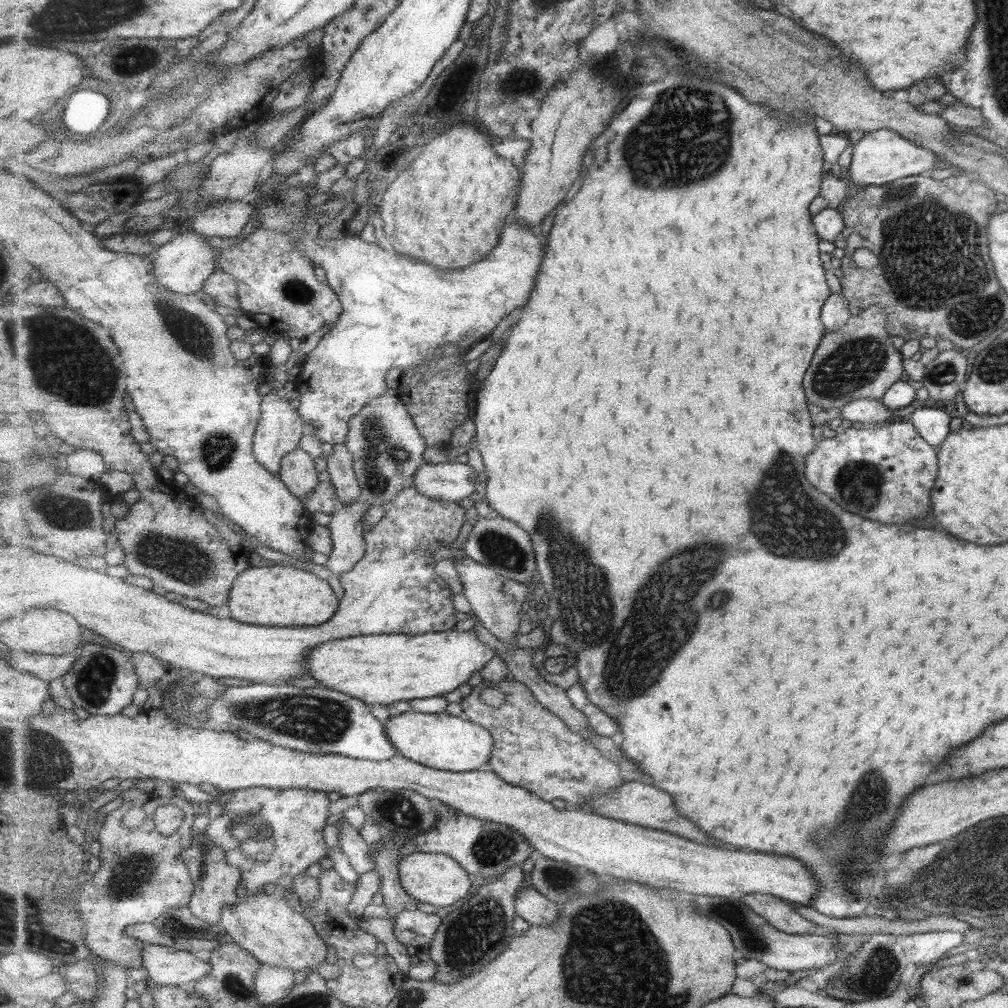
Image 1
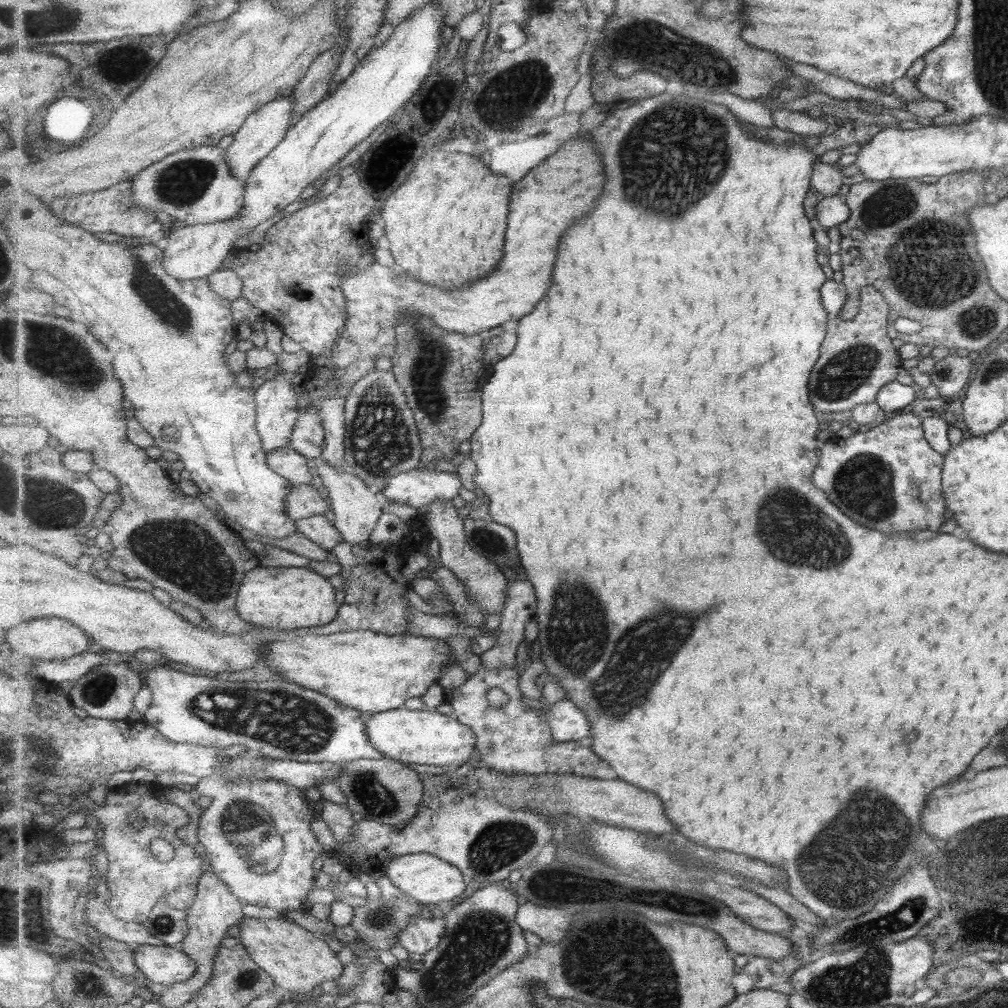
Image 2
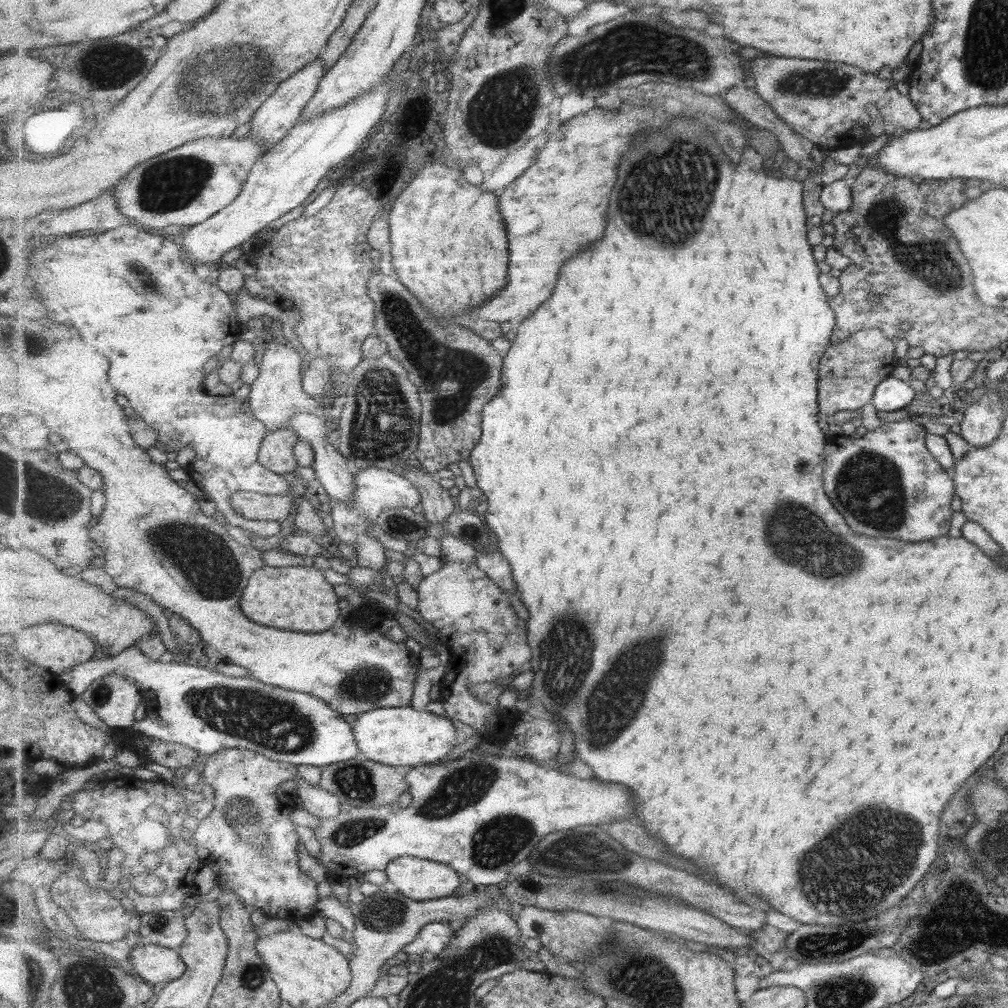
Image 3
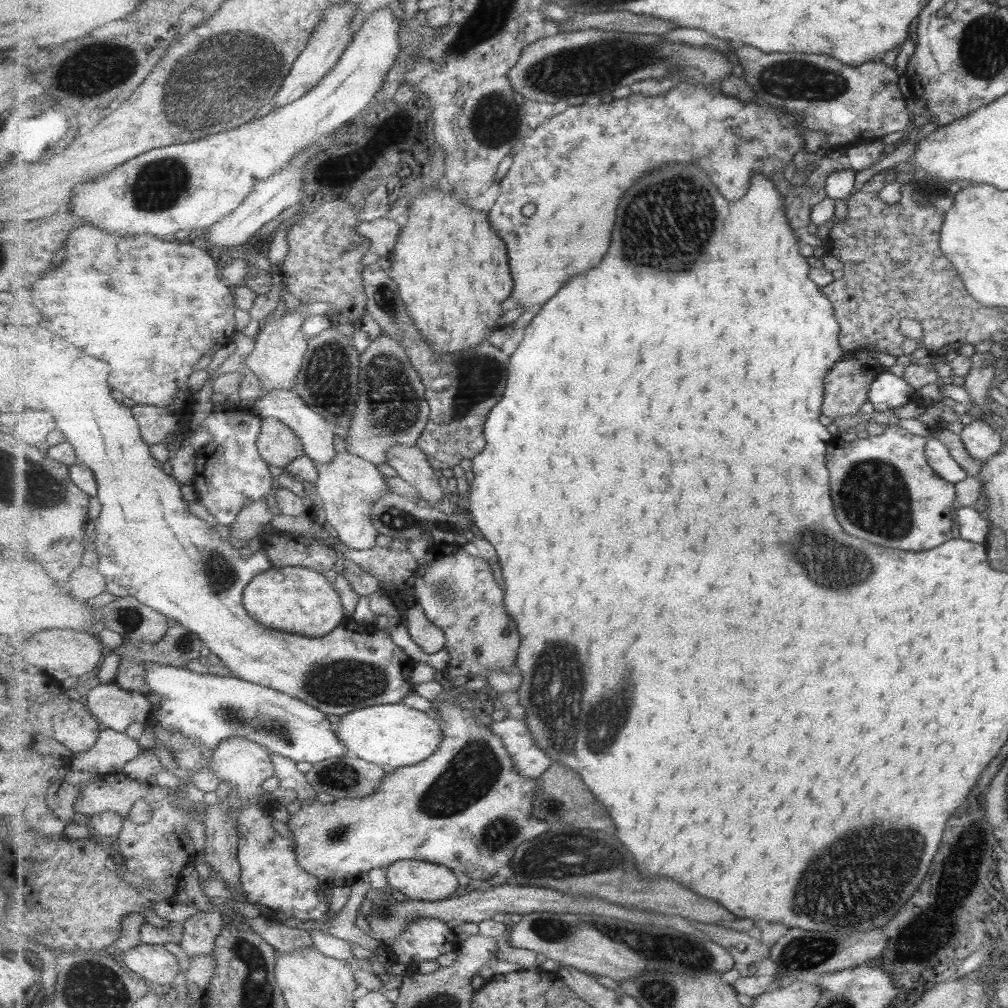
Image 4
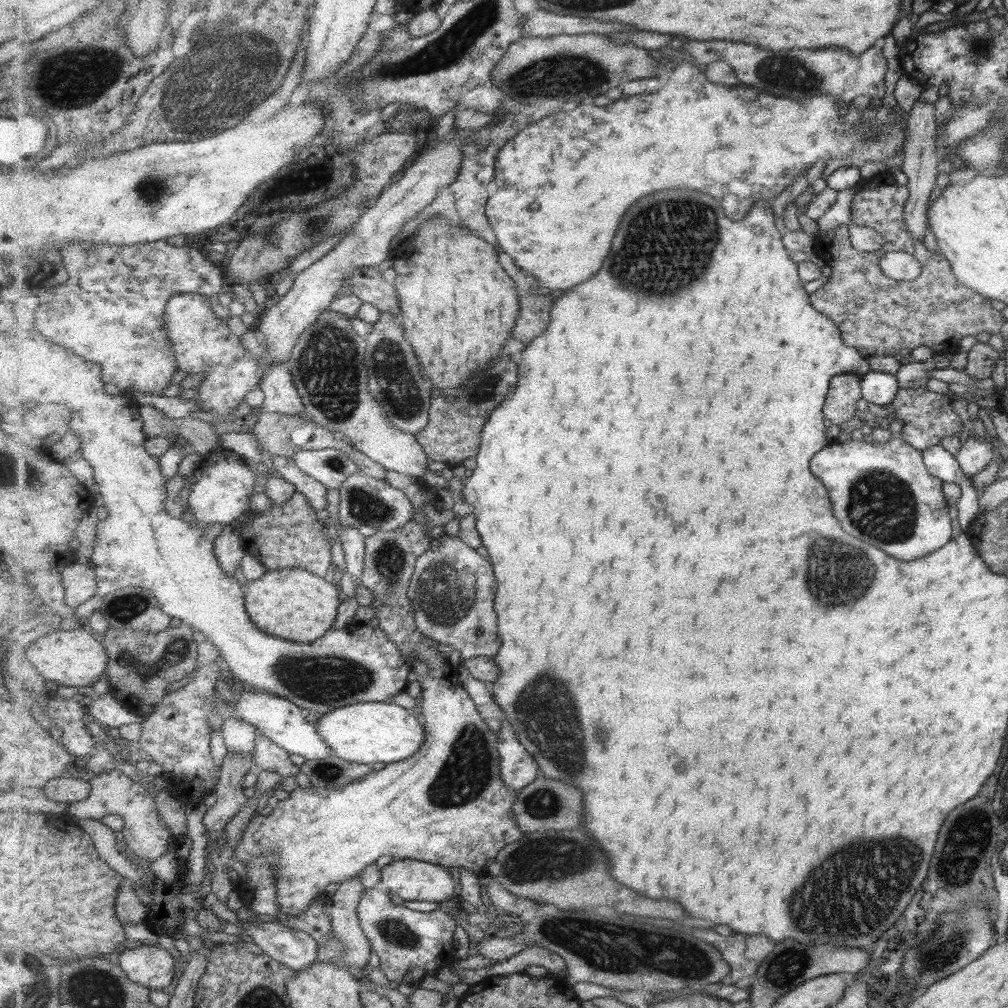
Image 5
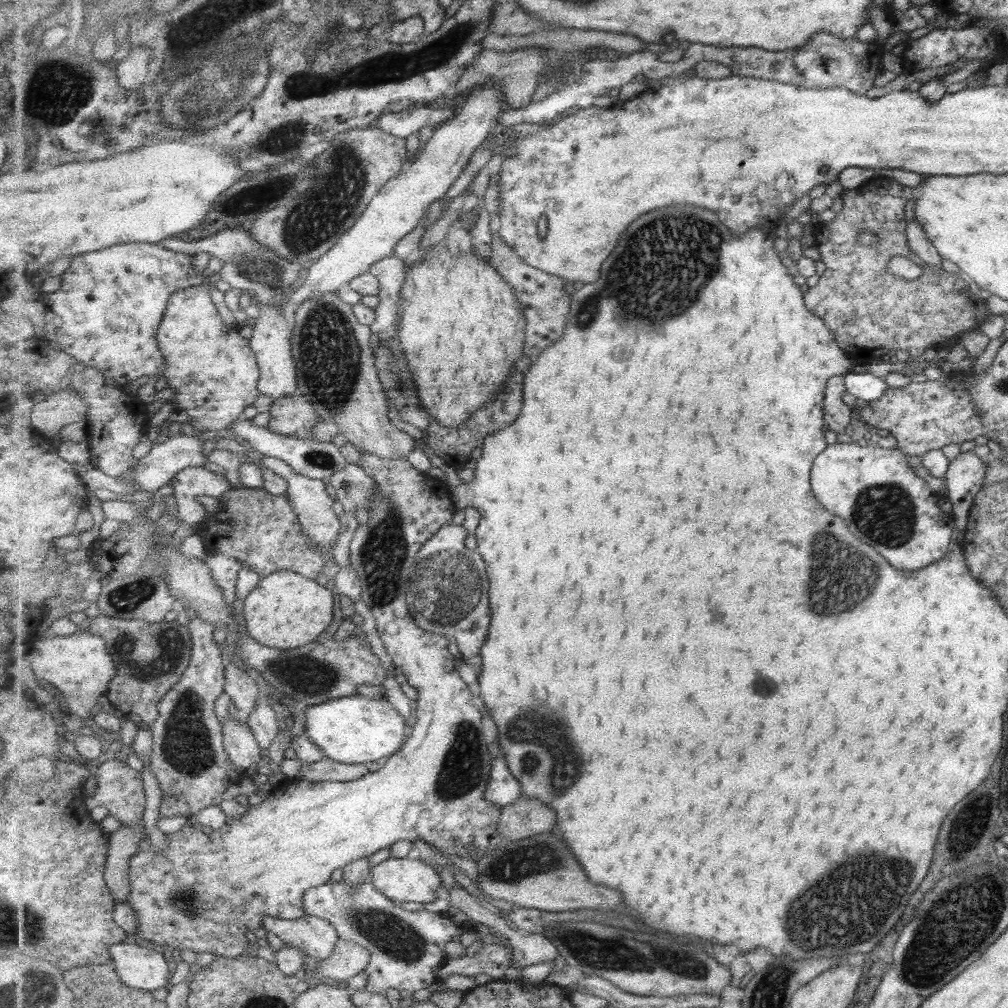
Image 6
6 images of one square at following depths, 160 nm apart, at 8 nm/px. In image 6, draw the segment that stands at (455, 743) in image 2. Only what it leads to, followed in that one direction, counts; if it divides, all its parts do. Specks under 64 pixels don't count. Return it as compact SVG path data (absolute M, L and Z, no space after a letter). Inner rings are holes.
M359 693L326 703L308 706L304 710L305 734L329 757L345 764L375 762L395 755L404 746L407 722L391 702L373 700Z

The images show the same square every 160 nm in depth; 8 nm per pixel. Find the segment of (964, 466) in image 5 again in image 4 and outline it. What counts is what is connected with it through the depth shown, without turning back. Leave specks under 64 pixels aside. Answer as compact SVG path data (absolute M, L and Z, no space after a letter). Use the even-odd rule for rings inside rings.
M987 416L981 421L972 419L969 424L963 425L958 437L967 454L980 463L991 458L1002 446L996 421Z

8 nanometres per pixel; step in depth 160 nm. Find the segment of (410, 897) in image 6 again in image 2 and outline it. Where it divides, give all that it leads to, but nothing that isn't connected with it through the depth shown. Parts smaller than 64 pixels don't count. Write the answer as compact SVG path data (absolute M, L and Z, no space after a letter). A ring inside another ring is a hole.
M426 853L405 855L387 864L385 876L389 877L395 886L401 888L409 897L427 904L427 906L450 907L453 898L466 897L469 894L469 879L460 868L440 857Z

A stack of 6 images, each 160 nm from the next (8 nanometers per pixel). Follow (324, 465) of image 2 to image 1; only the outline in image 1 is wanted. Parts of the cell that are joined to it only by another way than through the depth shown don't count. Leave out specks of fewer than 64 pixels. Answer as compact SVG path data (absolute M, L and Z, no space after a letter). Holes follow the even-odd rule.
M361 501L350 505L341 505L331 516L329 524L334 542L334 551L328 556L326 567L338 579L365 556L367 525L363 522L363 514L368 506Z

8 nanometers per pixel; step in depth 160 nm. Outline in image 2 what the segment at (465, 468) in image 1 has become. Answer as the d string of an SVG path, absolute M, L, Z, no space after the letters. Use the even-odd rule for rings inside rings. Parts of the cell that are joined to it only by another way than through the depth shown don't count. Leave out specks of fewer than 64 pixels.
M422 466L386 479L382 500L402 502L414 508L426 507L436 500L453 500L461 488L463 482L458 475Z

